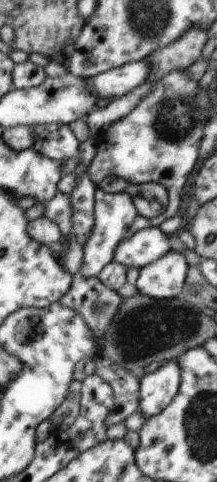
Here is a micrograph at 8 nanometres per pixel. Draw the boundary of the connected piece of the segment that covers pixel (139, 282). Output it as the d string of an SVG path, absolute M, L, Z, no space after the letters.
M171 250L139 270L135 286L152 299L174 299L181 295L189 265L183 253Z

